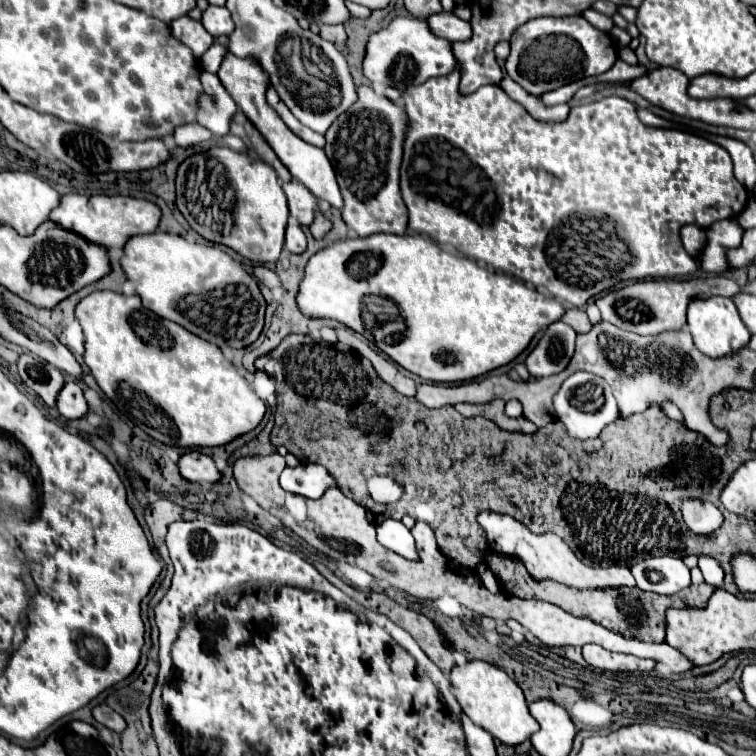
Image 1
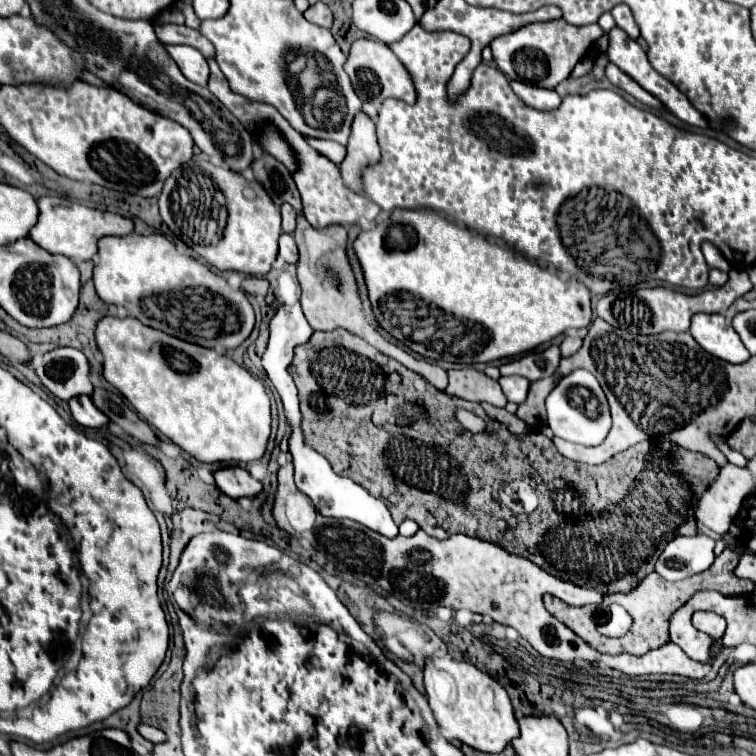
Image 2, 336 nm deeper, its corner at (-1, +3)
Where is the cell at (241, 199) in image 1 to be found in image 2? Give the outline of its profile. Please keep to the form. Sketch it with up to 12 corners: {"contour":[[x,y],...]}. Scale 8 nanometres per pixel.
{"contour":[[207,161],[165,181],[159,211],[219,271],[269,273],[279,207]]}

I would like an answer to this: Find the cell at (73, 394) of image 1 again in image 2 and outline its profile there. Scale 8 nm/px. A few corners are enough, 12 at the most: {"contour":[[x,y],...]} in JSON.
{"contour":[[89,395],[69,401],[73,419],[83,427],[105,427],[109,417]]}

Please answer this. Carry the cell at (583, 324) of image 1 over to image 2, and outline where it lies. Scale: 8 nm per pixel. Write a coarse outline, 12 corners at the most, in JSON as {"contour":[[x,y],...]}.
{"contour":[[575,331],[567,333],[559,345],[561,357],[577,353],[583,339]]}

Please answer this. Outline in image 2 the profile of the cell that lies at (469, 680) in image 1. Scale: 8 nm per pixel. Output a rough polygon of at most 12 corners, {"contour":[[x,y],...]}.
{"contour":[[425,657],[437,725],[483,753],[517,737],[507,691],[469,661]]}

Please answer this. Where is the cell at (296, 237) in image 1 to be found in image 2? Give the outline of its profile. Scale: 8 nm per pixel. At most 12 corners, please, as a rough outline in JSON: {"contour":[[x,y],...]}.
{"contour":[[293,235],[279,237],[279,257],[297,263],[297,245]]}

